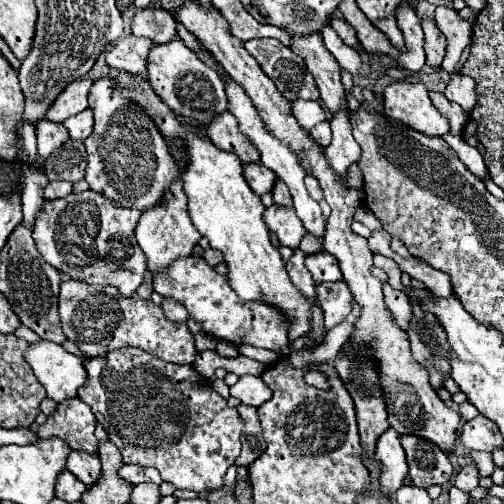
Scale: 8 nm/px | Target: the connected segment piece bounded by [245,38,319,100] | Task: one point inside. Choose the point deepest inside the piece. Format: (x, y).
(287, 70)

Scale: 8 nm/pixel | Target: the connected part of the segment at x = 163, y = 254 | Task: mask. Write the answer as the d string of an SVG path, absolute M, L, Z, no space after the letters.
M171 148L171 153L179 167L179 178L167 188L165 204L143 212L141 218L139 218L139 226L137 226L137 230L135 230L137 242L139 242L141 250L143 250L145 256L147 256L147 266L149 266L149 272L151 272L151 274L163 272L163 270L167 270L175 260L191 256L195 244L201 240L201 234L195 230L195 226L193 226L193 222L191 222L188 214L188 200L187 196L185 196L183 182L180 177L181 170L183 170L183 166L185 166L185 157L179 150L175 150L175 148Z

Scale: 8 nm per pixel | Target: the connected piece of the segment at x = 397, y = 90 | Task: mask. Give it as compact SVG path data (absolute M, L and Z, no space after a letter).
M407 80L391 82L385 88L385 114L405 126L419 130L427 136L443 136L449 132L449 122L443 118L427 96L423 84Z

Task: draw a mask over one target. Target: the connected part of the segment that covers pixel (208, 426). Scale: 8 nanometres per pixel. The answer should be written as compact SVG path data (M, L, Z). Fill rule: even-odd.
M129 346L113 350L107 356L91 358L87 360L85 368L89 380L79 388L79 398L91 406L97 422L105 428L109 440L119 448L125 464L153 466L159 470L161 478L175 488L201 492L223 486L223 476L227 468L241 452L243 420L235 408L227 406L227 400L223 400L205 378L201 384L199 374L191 366L167 364L141 348ZM167 378L173 386L173 394L163 394L163 388L155 388L161 380L165 382Z

